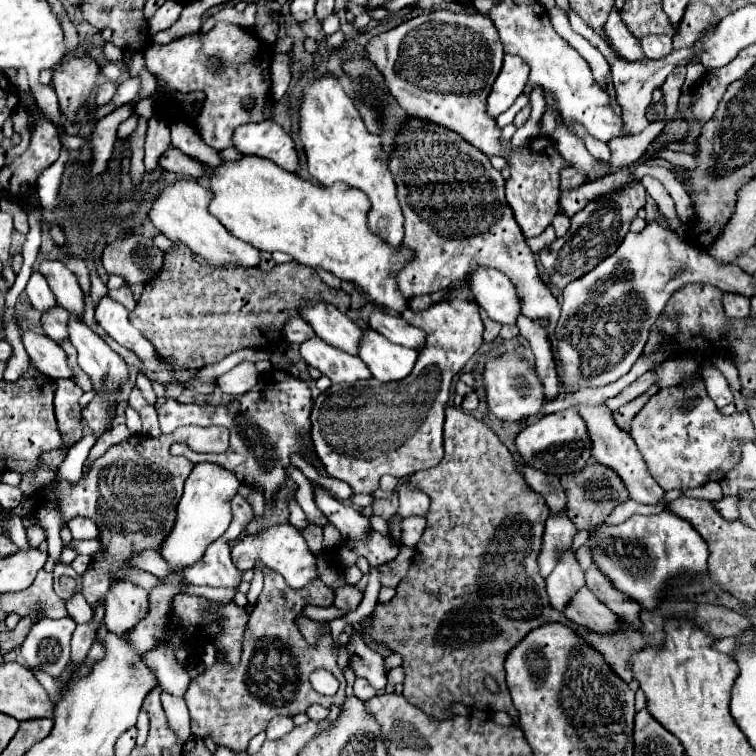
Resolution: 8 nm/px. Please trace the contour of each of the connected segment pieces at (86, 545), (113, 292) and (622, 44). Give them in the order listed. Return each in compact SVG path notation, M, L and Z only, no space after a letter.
M72 541L72 543L68 543L66 547L72 547L72 549L76 549L76 551L82 553L82 555L96 555L98 551L100 551L100 553L104 551L100 541Z
M124 285L124 287L120 287L120 289L110 289L110 291L108 291L108 297L112 297L112 299L118 301L118 303L122 303L128 311L132 311L132 309L136 307L136 301L134 301L132 291L130 291L128 285Z
M612 7L610 17L608 17L606 25L604 25L604 31L606 31L608 39L612 41L614 49L616 49L624 59L636 61L636 59L644 57L644 53L642 53L642 49L638 47L634 35L628 31L628 27L624 27L622 19L618 17L618 9L616 9L616 7Z

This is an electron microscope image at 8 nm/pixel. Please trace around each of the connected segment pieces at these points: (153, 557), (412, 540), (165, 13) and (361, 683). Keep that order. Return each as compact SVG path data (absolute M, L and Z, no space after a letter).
M154 549L130 555L130 563L132 563L132 567L154 573L156 577L164 577L164 573L168 573L168 567L164 565L164 559Z
M408 517L408 519L404 519L404 521L400 523L400 533L402 533L400 543L414 549L416 543L420 541L422 533L424 533L424 527L426 527L424 517Z
M166 1L166 3L152 15L152 19L148 21L148 31L146 31L148 37L152 37L154 33L158 33L158 31L162 31L162 29L172 27L172 25L178 21L180 13L182 13L182 5L180 5L180 3L176 3L176 1Z
M358 677L358 679L354 681L354 695L360 697L362 701L368 701L368 699L372 699L372 697L376 695L376 689L374 689L366 679Z

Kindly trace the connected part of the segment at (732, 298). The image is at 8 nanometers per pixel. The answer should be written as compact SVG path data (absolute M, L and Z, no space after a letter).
M724 293L722 303L724 303L724 313L728 319L744 319L750 313L750 299L746 299L742 295Z

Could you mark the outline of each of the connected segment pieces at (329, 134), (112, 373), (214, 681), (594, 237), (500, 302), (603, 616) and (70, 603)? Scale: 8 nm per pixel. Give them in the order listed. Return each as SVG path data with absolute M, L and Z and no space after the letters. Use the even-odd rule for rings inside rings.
M322 77L306 91L300 109L300 139L308 157L310 175L320 183L342 181L364 191L372 201L368 213L370 229L388 241L388 245L398 247L404 239L404 217L388 169L388 155L380 145L380 137L366 129L358 109L348 99L336 77Z
M70 319L70 343L76 347L76 353L78 353L78 365L80 369L90 377L92 381L92 389L96 395L104 397L106 403L108 403L108 411L112 413L110 421L114 419L116 415L116 407L118 407L118 391L122 391L122 387L128 383L130 379L130 371L128 371L128 365L120 359L118 353L114 353L96 333L92 333L92 329L82 323L82 321L76 321L76 319Z
M264 577L264 589L258 603L248 619L248 627L242 637L242 657L238 665L228 665L228 661L216 655L216 663L208 667L202 675L192 679L188 691L184 693L190 717L192 735L212 737L216 745L230 747L234 751L246 751L250 739L266 729L268 721L276 715L294 717L306 713L314 703L322 707L342 705L346 679L336 663L334 639L330 635L330 625L320 627L322 635L316 645L308 645L296 625L296 617L304 613L304 605L330 607L334 603L334 589L326 587L320 579L304 589L288 589L284 579ZM314 669L328 669L340 681L340 691L334 697L324 697L316 693L308 681Z
M642 183L628 185L628 189L622 189L620 193L612 193L612 197L602 197L596 201L590 201L584 211L578 211L570 219L570 229L562 239L552 241L546 249L538 253L540 263L548 271L552 285L558 289L564 289L570 281L580 279L588 271L592 271L598 263L602 263L606 257L610 257L622 243L622 239L628 233L630 223L634 221L636 213L646 205L646 189Z
M478 269L468 277L472 293L488 317L502 325L514 325L520 315L520 295L512 281L496 269Z
M586 587L574 593L564 609L564 615L570 621L576 621L596 633L616 631L616 615L604 603L600 603L598 597L592 595L592 591Z
M80 591L74 593L74 595L66 601L66 609L68 609L68 615L70 615L76 623L92 621L92 607L84 601L84 595L82 595Z

